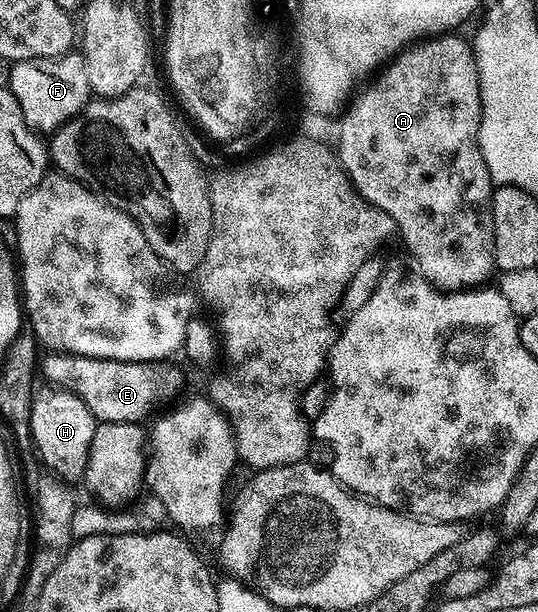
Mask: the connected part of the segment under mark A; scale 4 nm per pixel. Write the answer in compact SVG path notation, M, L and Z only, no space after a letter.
M441 34L431 38L421 39L403 49L391 61L392 64L380 77L373 79L368 85L356 106L349 112L344 125L343 157L349 172L355 177L368 199L391 212L391 217L397 223L399 239L404 239L410 255L416 259L415 267L421 276L428 280L435 288L446 292L458 292L483 285L484 280L496 268L494 258L494 230L492 229L492 193L494 185L490 174L486 170L486 162L482 158L480 149L480 75L476 65L476 53L473 45L468 44L460 34Z

